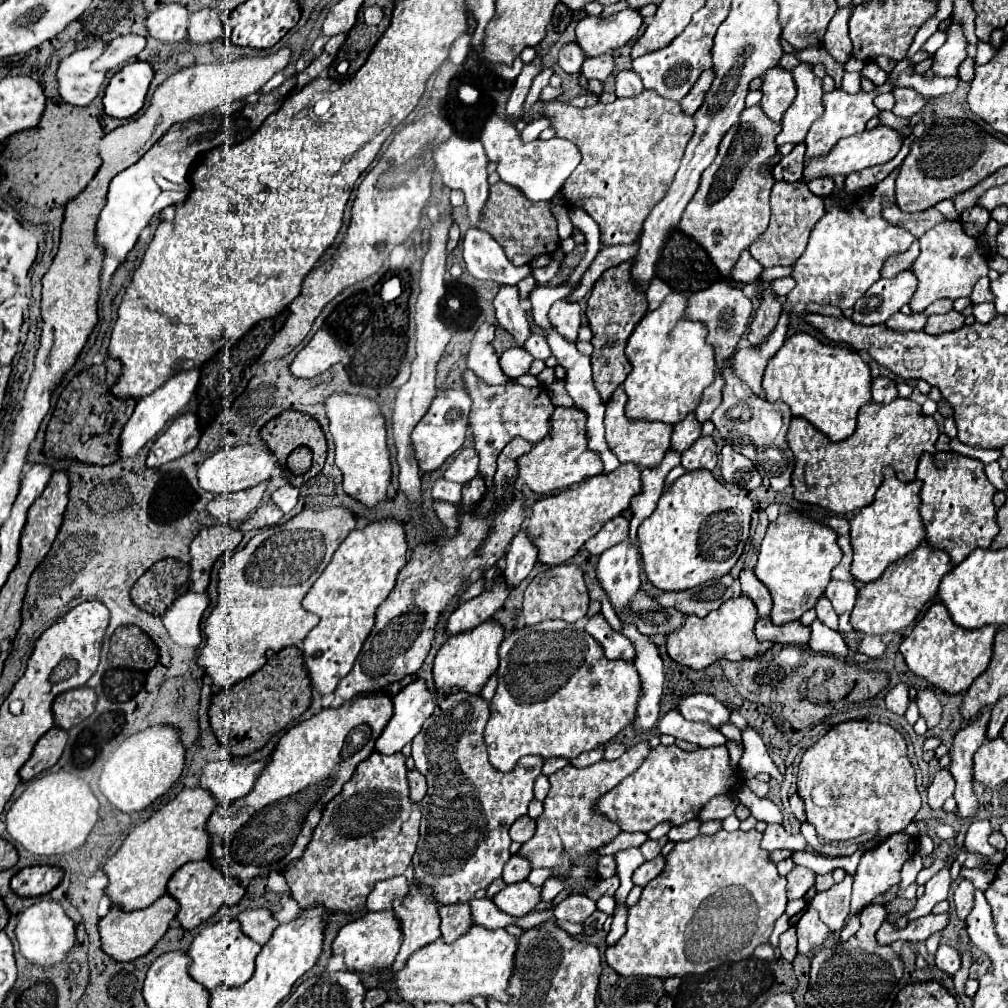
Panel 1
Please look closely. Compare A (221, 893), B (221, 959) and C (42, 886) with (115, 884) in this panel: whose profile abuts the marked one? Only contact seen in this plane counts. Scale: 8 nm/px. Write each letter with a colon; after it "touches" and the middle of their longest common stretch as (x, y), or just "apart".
A: touches (180, 867)
B: apart
C: apart

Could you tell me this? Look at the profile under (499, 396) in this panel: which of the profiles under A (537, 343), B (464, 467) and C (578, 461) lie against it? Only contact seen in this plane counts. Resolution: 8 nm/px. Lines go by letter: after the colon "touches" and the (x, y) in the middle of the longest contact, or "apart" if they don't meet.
A: apart
B: touches (476, 455)
C: touches (549, 427)

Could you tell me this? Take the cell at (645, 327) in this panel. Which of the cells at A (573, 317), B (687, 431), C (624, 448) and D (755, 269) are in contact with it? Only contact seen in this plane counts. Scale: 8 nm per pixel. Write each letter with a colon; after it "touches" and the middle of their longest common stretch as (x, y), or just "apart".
A: apart
B: touches (684, 417)
C: touches (640, 418)
D: apart

